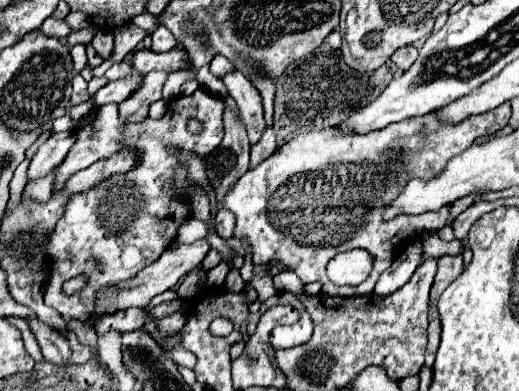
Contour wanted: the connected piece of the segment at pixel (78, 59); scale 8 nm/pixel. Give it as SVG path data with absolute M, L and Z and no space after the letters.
M74 45L74 47L72 47L72 51L70 51L70 55L72 57L76 73L80 73L80 71L82 71L82 69L88 65L86 47L84 47L84 45Z

